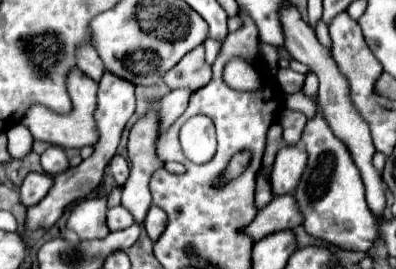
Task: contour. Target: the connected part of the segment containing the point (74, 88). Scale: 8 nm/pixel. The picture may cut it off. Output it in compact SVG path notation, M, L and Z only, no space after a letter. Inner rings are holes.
M70 70L68 74L68 90L72 98L72 110L70 114L56 114L52 110L42 105L35 105L22 118L22 124L32 132L36 140L44 140L54 146L62 148L84 148L84 146L94 146L96 144L96 120L94 120L94 110L96 110L96 90L98 84L88 78L82 70Z

